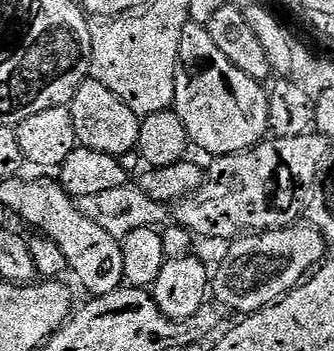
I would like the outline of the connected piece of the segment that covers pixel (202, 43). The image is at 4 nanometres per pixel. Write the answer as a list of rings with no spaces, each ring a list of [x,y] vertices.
[[[190,22],[183,26],[172,111],[176,112],[177,117],[183,122],[190,141],[196,147],[198,144],[203,151],[210,152],[210,157],[213,158],[254,148],[266,139],[269,132],[269,93],[263,87],[262,81],[243,74],[239,66],[230,62],[227,54],[223,54],[223,50],[215,46],[209,29],[204,24]]]

